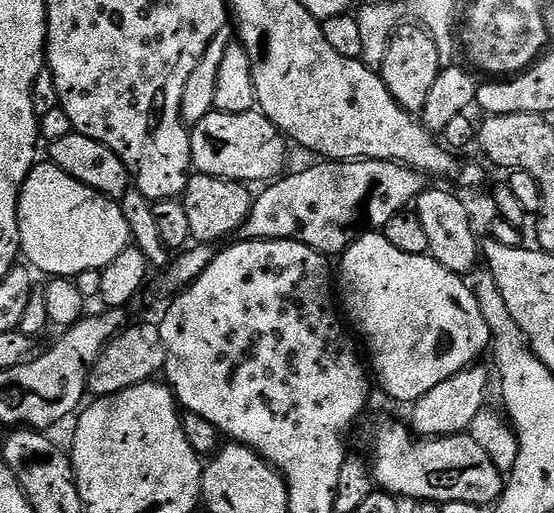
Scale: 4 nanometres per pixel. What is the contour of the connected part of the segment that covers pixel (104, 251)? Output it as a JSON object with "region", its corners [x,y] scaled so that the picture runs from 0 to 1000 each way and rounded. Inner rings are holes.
{"region":[[[63,316],[61,327],[40,355],[40,374],[32,380],[32,478],[45,511],[63,530],[78,528],[83,540],[132,540],[153,528],[182,528],[209,509],[209,501],[217,501],[217,493],[224,493],[236,474],[218,394],[182,380],[173,368],[137,353],[137,345],[123,345],[123,337],[116,337],[116,329],[99,318]]]}

